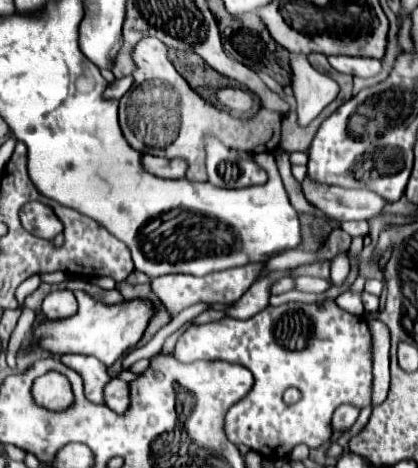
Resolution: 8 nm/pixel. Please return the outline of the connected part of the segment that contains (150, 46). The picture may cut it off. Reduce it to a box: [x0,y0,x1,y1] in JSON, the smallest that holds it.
[120,38,282,182]

